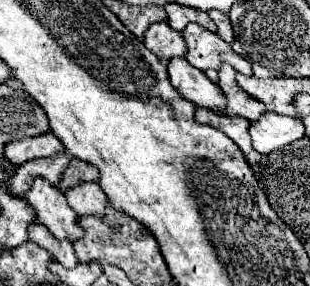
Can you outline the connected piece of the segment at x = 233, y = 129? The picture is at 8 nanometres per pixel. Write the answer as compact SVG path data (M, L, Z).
M198 107L196 109L196 121L204 123L204 125L210 125L214 129L220 129L222 133L226 133L242 149L242 153L244 153L244 157L248 159L250 165L254 165L254 163L260 161L260 153L254 151L254 147L250 143L250 133L248 133L250 121L246 121L244 117L226 117L226 115L212 113L210 109Z

